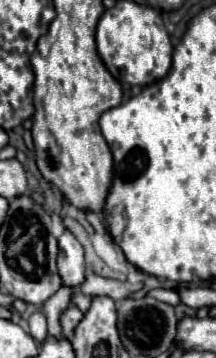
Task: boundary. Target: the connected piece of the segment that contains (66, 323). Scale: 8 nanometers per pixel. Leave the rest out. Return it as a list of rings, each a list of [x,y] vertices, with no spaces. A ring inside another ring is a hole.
[[[69,305],[67,311],[61,315],[61,325],[63,325],[63,337],[65,339],[71,341],[73,331],[75,331],[77,323],[81,323],[81,319],[83,319],[83,313],[75,305]]]

